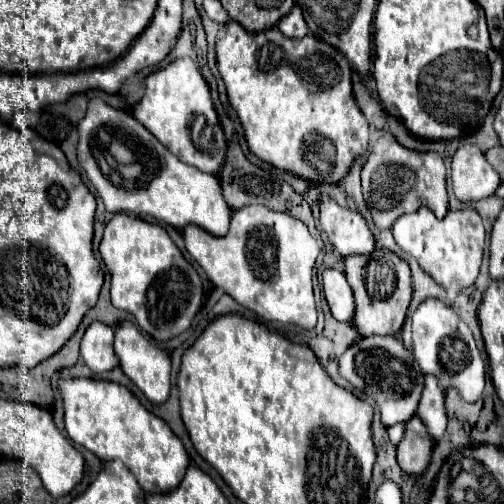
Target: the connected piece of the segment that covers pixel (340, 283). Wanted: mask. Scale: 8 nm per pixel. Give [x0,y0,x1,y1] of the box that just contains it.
[324,268,354,322]

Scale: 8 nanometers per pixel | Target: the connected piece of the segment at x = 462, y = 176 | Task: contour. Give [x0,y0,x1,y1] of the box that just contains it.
[452,144,500,202]

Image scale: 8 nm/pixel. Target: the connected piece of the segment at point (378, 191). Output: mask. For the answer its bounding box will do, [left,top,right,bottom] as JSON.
[362,134,448,228]

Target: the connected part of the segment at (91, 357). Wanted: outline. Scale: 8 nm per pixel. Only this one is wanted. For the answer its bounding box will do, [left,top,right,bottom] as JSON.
[80,322,118,374]

